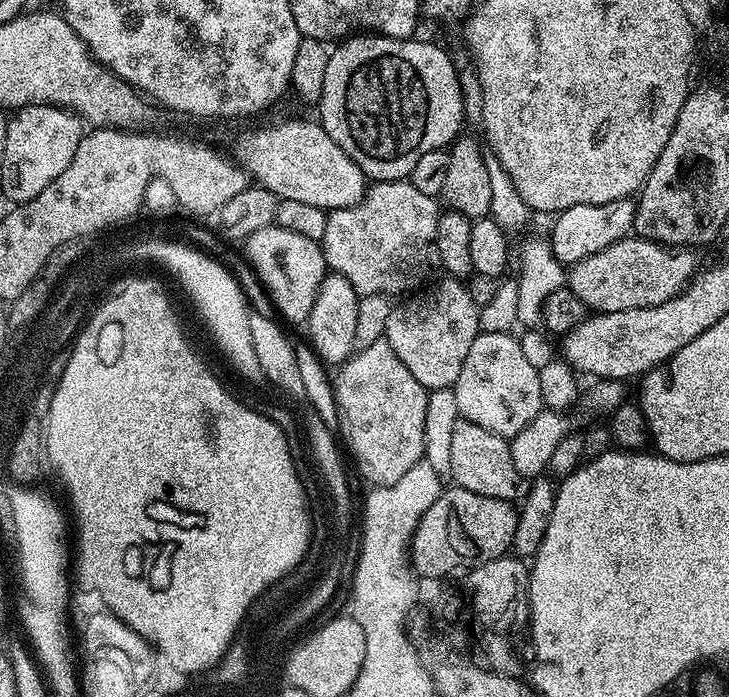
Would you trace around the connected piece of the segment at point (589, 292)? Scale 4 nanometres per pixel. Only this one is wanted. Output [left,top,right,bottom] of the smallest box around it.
[566,234,701,313]

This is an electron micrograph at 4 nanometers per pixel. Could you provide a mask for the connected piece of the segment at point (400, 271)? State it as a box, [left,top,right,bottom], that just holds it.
[318,179,441,298]

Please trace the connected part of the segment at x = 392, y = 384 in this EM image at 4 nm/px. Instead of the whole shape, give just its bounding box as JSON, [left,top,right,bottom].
[334,339,430,486]

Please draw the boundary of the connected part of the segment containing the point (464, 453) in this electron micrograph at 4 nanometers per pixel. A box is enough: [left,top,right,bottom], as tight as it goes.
[451,418,531,502]

